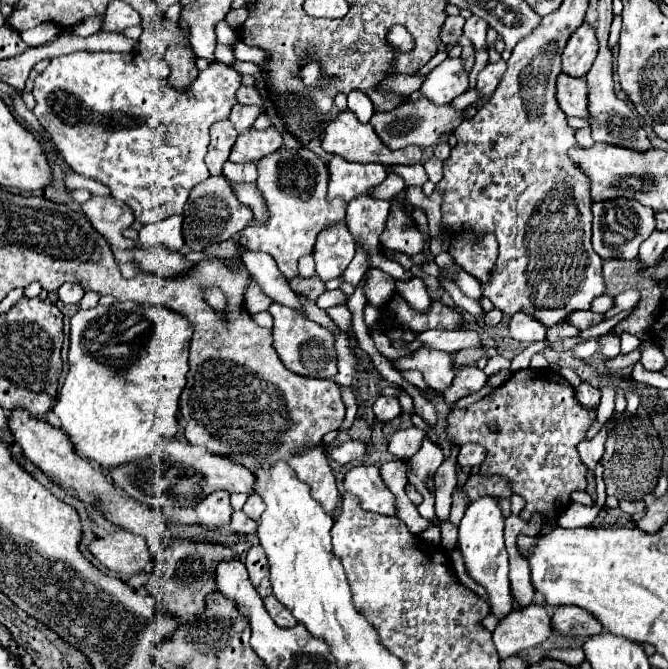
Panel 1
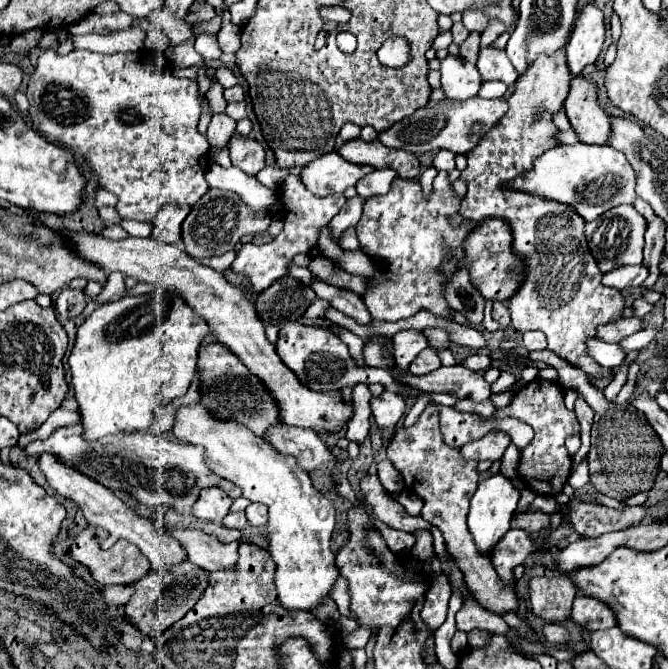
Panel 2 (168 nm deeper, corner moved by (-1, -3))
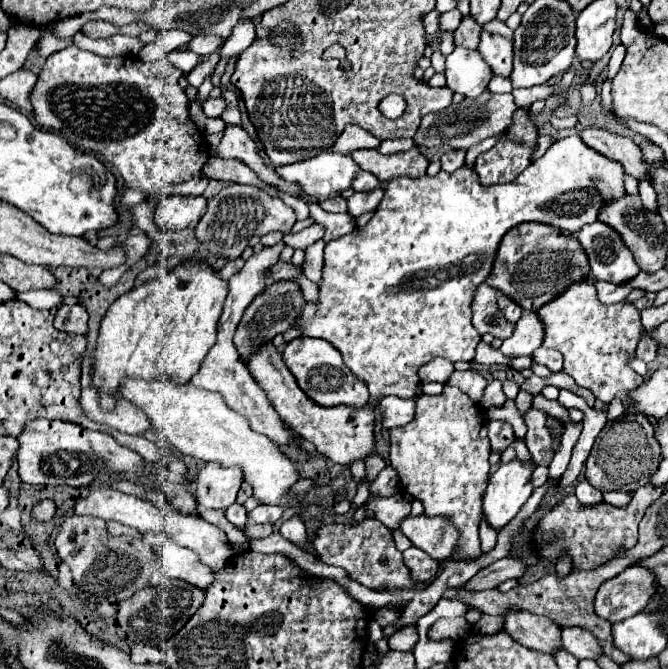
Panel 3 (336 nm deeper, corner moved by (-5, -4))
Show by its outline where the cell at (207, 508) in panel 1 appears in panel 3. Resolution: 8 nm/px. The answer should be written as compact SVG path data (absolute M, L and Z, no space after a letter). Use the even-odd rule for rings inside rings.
M207 462L197 476L197 502L207 508L227 508L235 502L243 484L243 470L237 466L223 468L217 462Z

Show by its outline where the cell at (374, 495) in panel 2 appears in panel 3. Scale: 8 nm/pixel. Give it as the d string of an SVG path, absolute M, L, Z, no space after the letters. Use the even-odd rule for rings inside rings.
M407 516L401 522L401 532L413 546L425 550L435 560L449 560L459 540L459 530L445 516Z

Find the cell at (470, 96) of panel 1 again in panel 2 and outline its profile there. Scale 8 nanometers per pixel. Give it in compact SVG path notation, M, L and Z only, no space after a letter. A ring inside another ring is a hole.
M487 81L481 85L477 97L481 99L495 99L495 97L503 97L507 91L507 85L505 83L499 83L499 81Z

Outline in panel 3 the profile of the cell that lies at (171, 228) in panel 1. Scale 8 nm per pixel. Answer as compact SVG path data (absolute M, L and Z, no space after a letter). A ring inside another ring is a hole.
M166 196L155 208L157 227L167 232L185 230L203 216L207 200L203 196Z

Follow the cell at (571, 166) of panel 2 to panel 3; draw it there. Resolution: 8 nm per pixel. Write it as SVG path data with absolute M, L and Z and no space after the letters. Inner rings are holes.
M573 134L573 136L567 136L563 140L557 140L547 152L543 158L535 160L533 164L529 164L525 168L525 172L521 176L517 176L513 182L509 184L493 184L493 186L483 186L479 182L479 176L475 172L473 166L461 166L459 170L455 170L453 174L447 174L447 172L439 172L437 176L423 176L423 178L393 178L387 188L385 188L385 198L381 200L381 204L377 206L373 218L359 230L355 228L351 234L347 236L341 236L337 240L331 240L327 242L325 246L325 264L323 264L323 272L321 272L321 280L319 280L319 296L315 302L305 302L305 306L301 308L301 312L297 314L297 320L295 320L295 326L301 330L301 336L309 336L309 338L321 338L321 340L327 340L331 342L343 356L343 362L345 366L351 370L351 374L355 378L359 378L361 382L367 384L369 388L369 402L375 404L387 396L399 396L399 398L413 398L415 396L415 388L419 384L419 368L425 366L427 362L431 362L433 358L437 356L443 356L443 358L449 358L453 362L457 360L467 360L471 362L473 356L475 356L475 346L479 344L481 340L481 334L473 328L471 324L471 302L475 298L475 290L477 286L485 284L489 274L491 274L491 268L493 268L493 262L495 262L495 256L497 256L497 248L501 244L501 238L515 226L523 224L523 222L543 222L543 224L551 224L551 226L557 226L561 230L567 230L567 232L577 232L583 224L591 224L597 220L597 212L601 210L601 204L605 204L605 200L615 200L617 196L625 196L625 188L623 188L623 168L621 164L601 156L599 152L593 152L589 146L583 144L583 140Z

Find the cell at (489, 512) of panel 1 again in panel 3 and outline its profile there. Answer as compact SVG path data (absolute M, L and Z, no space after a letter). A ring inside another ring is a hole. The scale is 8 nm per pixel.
M513 460L509 464L501 464L493 472L483 496L483 514L495 530L507 526L531 496L533 470L533 462Z

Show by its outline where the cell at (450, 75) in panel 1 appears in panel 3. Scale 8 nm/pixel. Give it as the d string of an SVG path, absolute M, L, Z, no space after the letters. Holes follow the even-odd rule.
M457 46L447 56L445 78L447 78L447 86L453 92L463 94L465 98L473 98L487 90L493 72L489 64L483 60L483 56L479 54L479 50Z

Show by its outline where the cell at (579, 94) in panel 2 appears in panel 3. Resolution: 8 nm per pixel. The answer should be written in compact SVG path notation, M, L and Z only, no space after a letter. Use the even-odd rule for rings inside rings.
M597 128L581 130L579 136L589 148L597 150L599 154L603 154L611 160L617 160L619 164L623 164L625 174L629 174L637 180L651 178L649 166L645 164L641 152L639 152L639 146L631 138L623 138L623 136L617 136L609 130L597 130Z

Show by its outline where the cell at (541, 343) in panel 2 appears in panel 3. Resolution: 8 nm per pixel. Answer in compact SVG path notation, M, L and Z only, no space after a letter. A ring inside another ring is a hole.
M537 348L537 352L533 354L533 360L547 366L551 372L561 372L563 370L563 354L557 352L557 350L551 350L551 348Z

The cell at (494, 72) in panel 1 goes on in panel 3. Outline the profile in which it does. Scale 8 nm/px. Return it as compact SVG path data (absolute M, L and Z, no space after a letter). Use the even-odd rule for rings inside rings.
M483 30L477 50L485 58L485 62L493 68L495 74L503 78L509 76L511 60L513 60L513 42L509 38Z

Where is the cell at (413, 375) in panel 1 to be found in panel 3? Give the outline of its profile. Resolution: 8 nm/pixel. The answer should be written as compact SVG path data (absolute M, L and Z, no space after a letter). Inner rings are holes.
M507 400L503 406L499 408L487 408L487 416L489 420L503 420L503 422L509 422L515 430L515 436L517 438L525 438L525 432L527 432L527 427L525 422L523 422L523 416L521 412L517 410L515 402L513 400Z

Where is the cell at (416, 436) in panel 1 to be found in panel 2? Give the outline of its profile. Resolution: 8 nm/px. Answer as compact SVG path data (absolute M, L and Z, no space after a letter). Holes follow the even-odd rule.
M427 405L425 411L421 413L419 421L413 427L397 429L395 437L391 439L391 443L387 447L387 459L403 475L405 487L415 491L423 499L425 505L423 505L421 517L425 521L437 525L443 531L447 551L451 557L455 557L459 561L459 569L463 571L465 583L467 583L469 591L473 593L473 597L483 607L487 607L489 611L493 611L497 615L501 615L505 611L515 611L517 601L515 601L513 591L501 583L501 579L497 577L497 571L477 551L473 537L467 531L465 515L469 511L469 499L471 499L473 491L477 489L477 479L479 479L479 473L475 469L477 463L469 463L469 461L461 459L459 449L447 447L443 443L435 405Z

